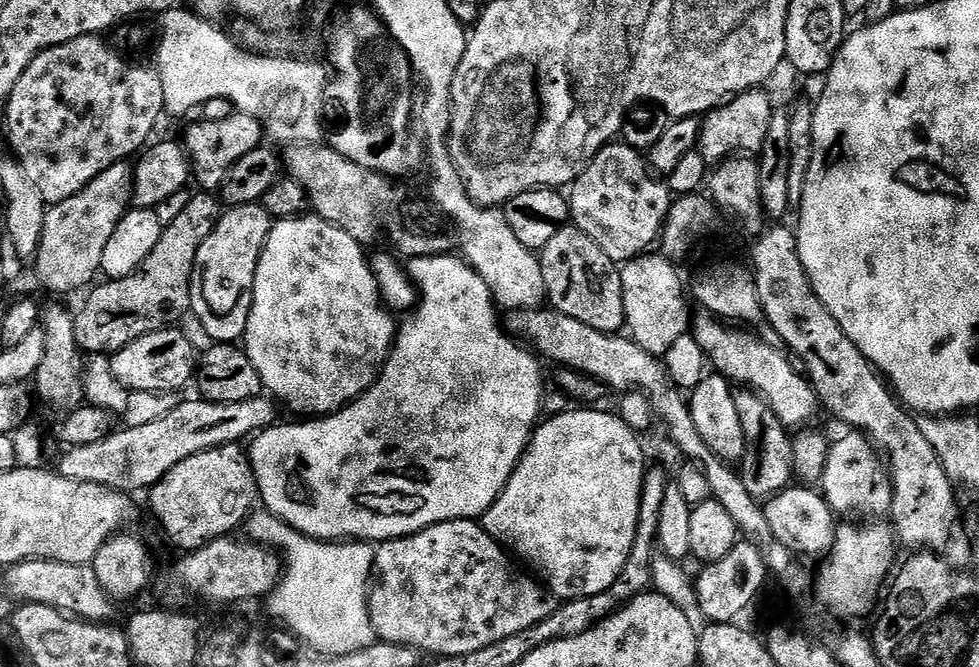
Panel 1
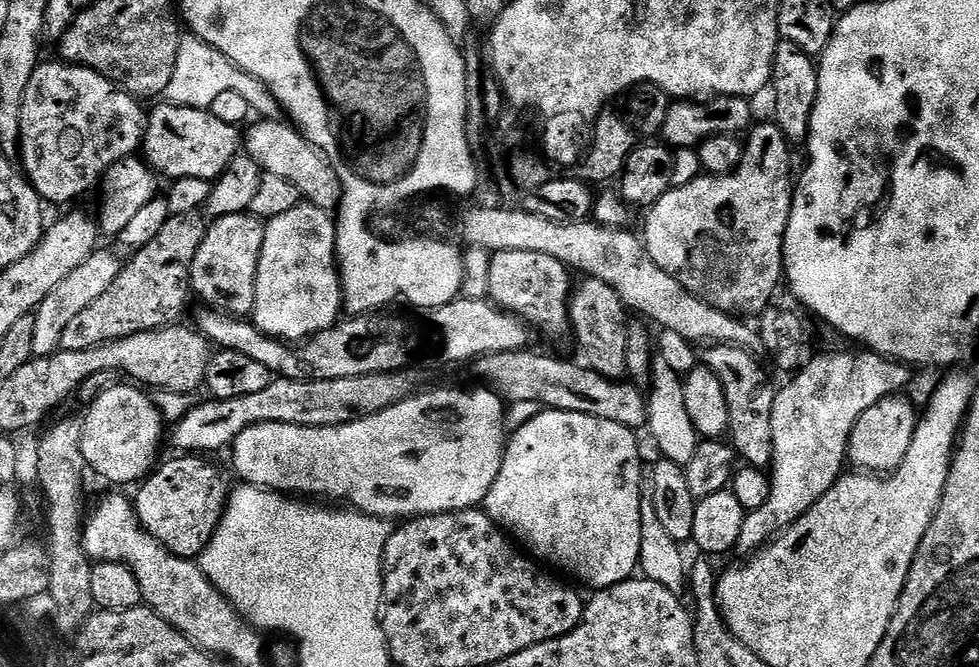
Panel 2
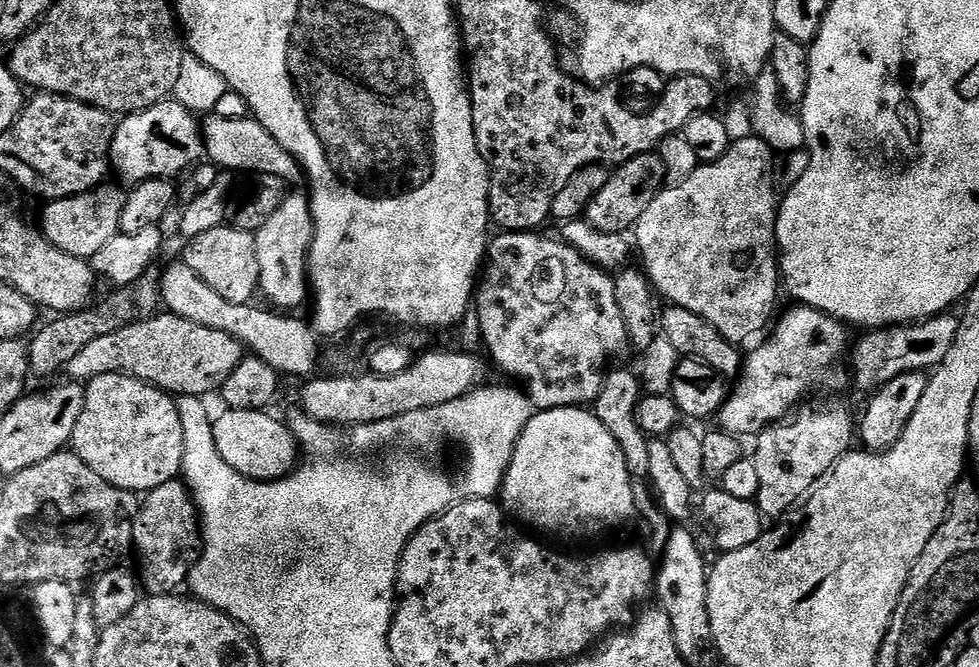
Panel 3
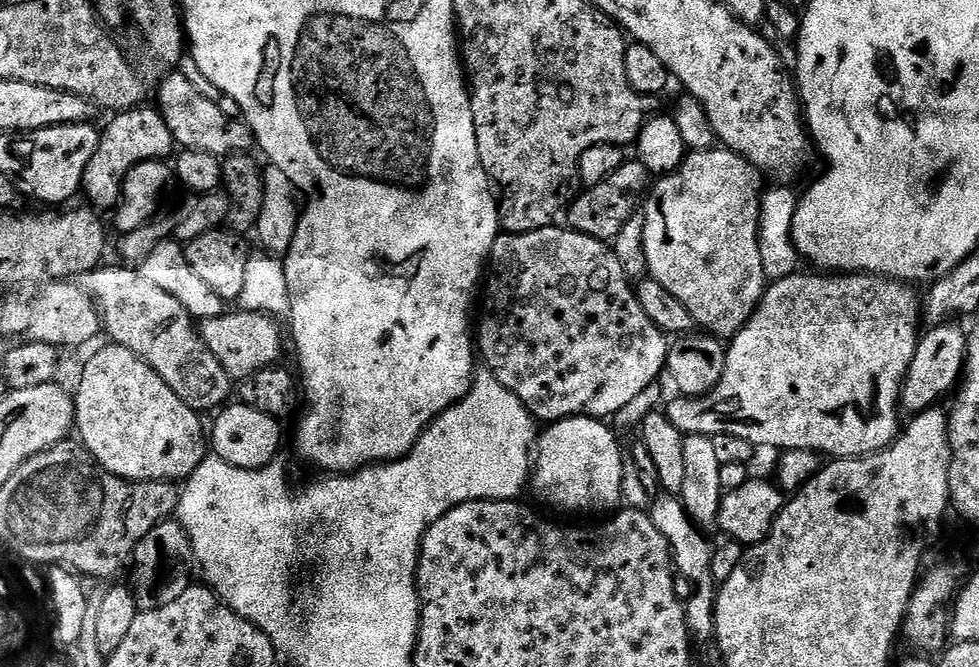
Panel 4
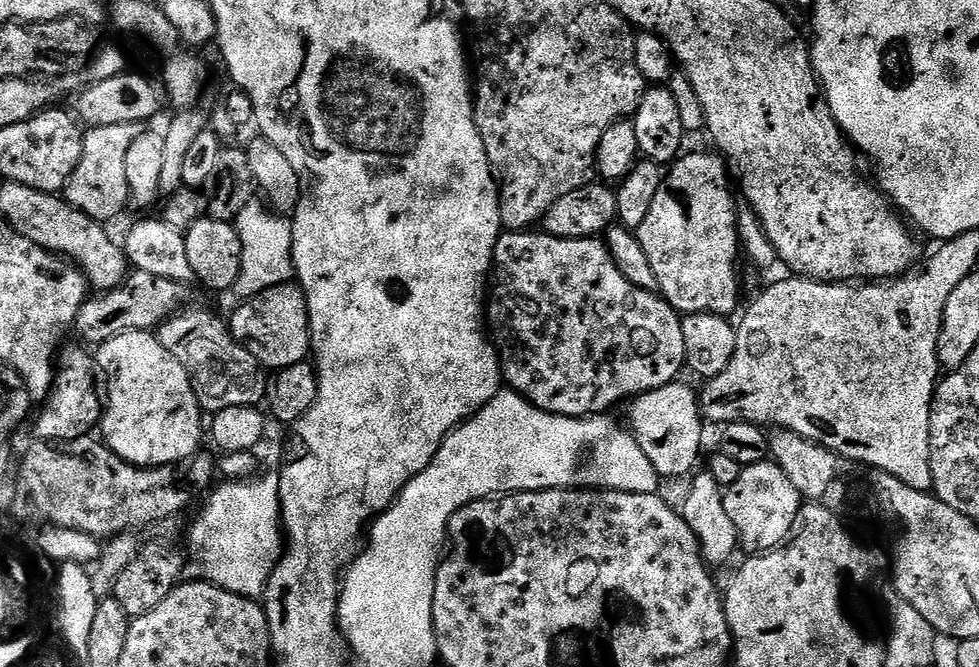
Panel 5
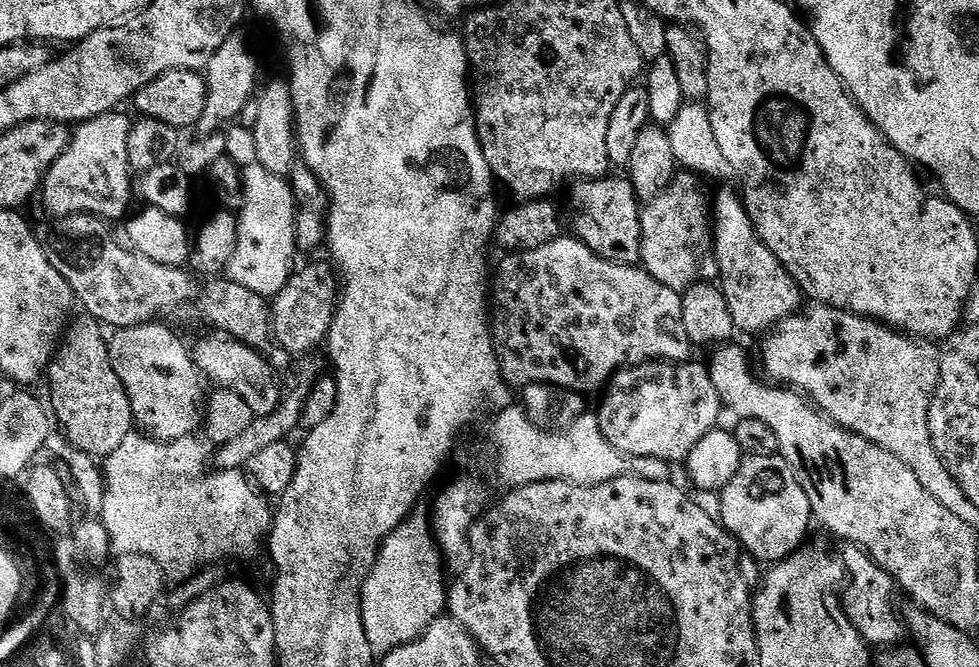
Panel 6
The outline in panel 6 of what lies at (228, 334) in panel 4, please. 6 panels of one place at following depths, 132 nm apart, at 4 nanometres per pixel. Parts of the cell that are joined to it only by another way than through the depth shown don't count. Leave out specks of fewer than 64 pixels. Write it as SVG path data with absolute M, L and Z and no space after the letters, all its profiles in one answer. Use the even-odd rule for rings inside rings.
M325 264L297 267L282 286L281 292L271 297L270 332L274 340L289 352L289 357L299 358L315 353L316 347L319 344L321 347L327 341L332 316L338 303L338 280L333 269Z

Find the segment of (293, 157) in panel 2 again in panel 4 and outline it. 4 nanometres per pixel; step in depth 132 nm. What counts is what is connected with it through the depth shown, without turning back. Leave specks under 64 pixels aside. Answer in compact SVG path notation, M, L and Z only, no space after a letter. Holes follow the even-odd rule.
M172 70L168 77L160 84L160 104L158 103L158 111L162 114L162 118L166 122L166 126L170 126L173 141L181 149L186 148L202 148L218 157L231 156L234 152L248 152L254 144L254 137L248 125L237 120L229 120L226 114L220 109L219 103L213 97L204 96L196 88L194 82L190 82L190 78L186 78L184 73L179 70Z

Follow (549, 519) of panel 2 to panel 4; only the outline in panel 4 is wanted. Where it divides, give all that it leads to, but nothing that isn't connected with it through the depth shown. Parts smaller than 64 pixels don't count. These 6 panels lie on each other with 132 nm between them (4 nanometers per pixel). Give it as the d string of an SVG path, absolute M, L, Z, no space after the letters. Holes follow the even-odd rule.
M569 416L566 420L557 420L549 423L548 428L539 433L534 449L534 467L532 475L530 477L530 488L531 491L536 491L536 496L544 504L549 504L552 508L561 508L564 512L604 512L608 514L617 507L616 503L621 503L624 495L624 474L626 471L626 465L624 465L624 456L620 453L620 444L616 441L616 436L607 428L605 421L600 418L593 418L591 416Z

